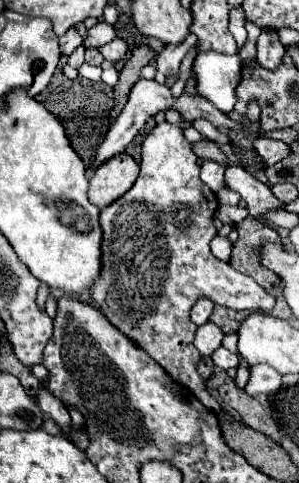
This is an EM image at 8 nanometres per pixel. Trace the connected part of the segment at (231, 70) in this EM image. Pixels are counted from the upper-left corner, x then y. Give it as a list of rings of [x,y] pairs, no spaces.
[[[207,51],[193,63],[197,91],[223,113],[231,113],[237,103],[237,85],[241,83],[241,57]]]

